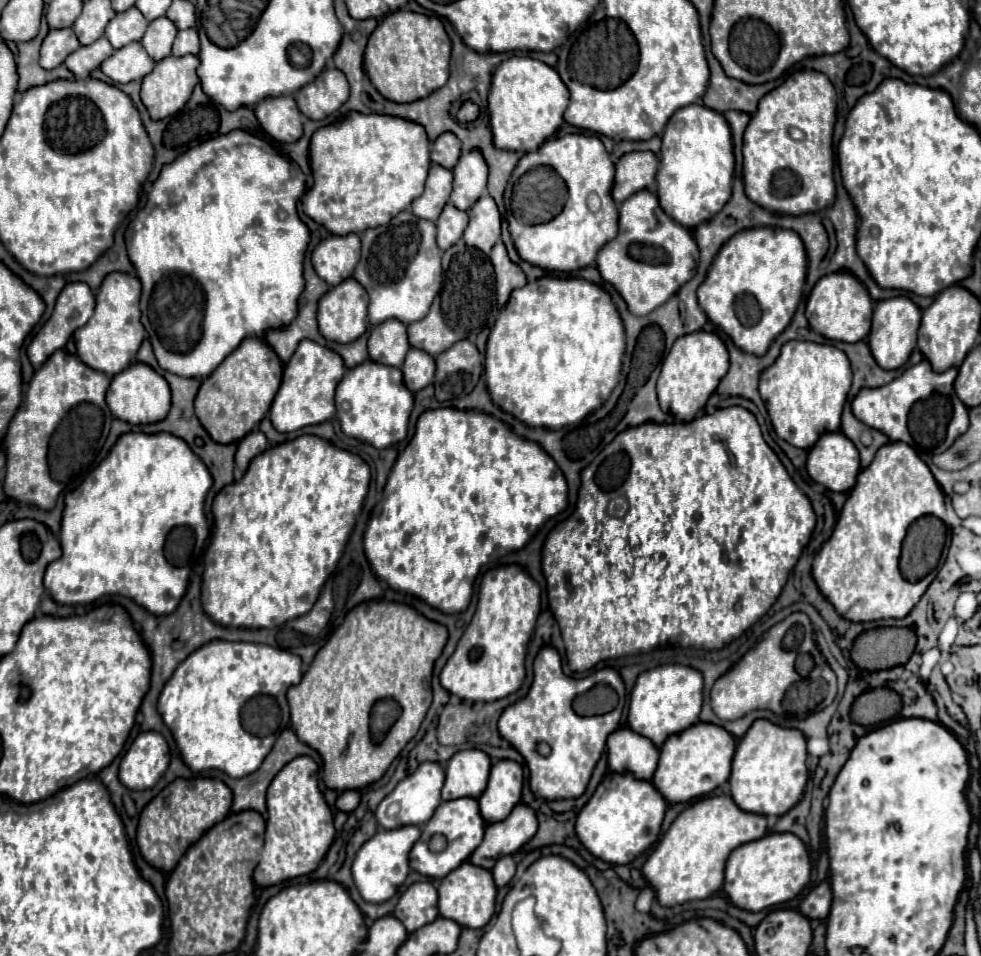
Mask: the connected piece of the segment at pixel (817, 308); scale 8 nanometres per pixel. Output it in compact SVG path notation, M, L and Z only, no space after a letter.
M839 271L839 273L829 273L817 281L807 299L805 317L809 325L823 337L833 341L857 343L863 341L871 329L871 311L873 311L873 301L865 285L855 275Z

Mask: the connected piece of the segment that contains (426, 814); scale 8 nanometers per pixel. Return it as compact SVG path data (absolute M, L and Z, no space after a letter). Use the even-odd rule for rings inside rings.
M427 761L427 765L419 765L419 769L415 769L415 773L411 773L411 777L405 777L403 781L397 783L397 787L393 789L393 793L389 793L377 807L375 817L377 823L383 829L397 829L401 825L425 825L431 819L431 813L435 813L437 805L441 803L441 787L443 787L443 769L441 765L431 765L431 761Z

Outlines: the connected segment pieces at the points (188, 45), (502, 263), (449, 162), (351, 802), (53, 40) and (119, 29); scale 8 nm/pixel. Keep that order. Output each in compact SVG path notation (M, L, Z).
M185 29L179 31L173 43L173 57L183 57L183 55L197 55L199 53L199 37L195 29Z
M503 241L495 243L495 249L491 251L491 263L495 267L495 279L497 279L497 303L503 307L511 295L513 289L523 287L527 283L525 273L507 257Z
M443 133L443 137L437 137L431 145L431 161L445 167L453 169L461 157L461 141L453 133Z
M343 791L335 803L335 807L339 811L345 811L345 813L351 813L353 809L357 809L357 805L359 805L359 793L357 791Z
M51 29L49 35L43 39L41 47L41 67L43 69L55 69L59 67L69 53L77 51L81 45L73 33L73 29Z
M131 7L131 9L127 9L127 13L117 13L109 21L109 25L105 29L105 37L109 39L113 49L121 49L133 41L141 41L147 25L149 23L139 13L139 9Z

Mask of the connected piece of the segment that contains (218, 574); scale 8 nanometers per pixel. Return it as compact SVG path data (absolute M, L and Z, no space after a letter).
M301 435L293 441L283 443L283 445L275 445L267 453L261 453L259 457L255 457L255 461L251 461L251 469L247 469L243 479L233 483L233 485L227 485L223 491L217 493L217 497L213 501L214 529L205 554L205 570L203 571L203 585L201 585L201 601L203 601L205 613L217 625L245 627L245 629L277 627L277 625L281 625L289 619L305 615L311 609L311 605L317 601L325 579L337 567L337 561L343 553L343 547L345 547L345 543L347 543L347 539L353 531L353 525L355 525L355 519L357 519L359 511L361 511L367 489L369 489L369 467L367 467L367 463L361 457L351 455L343 449L337 449L329 441L323 441L315 435Z

